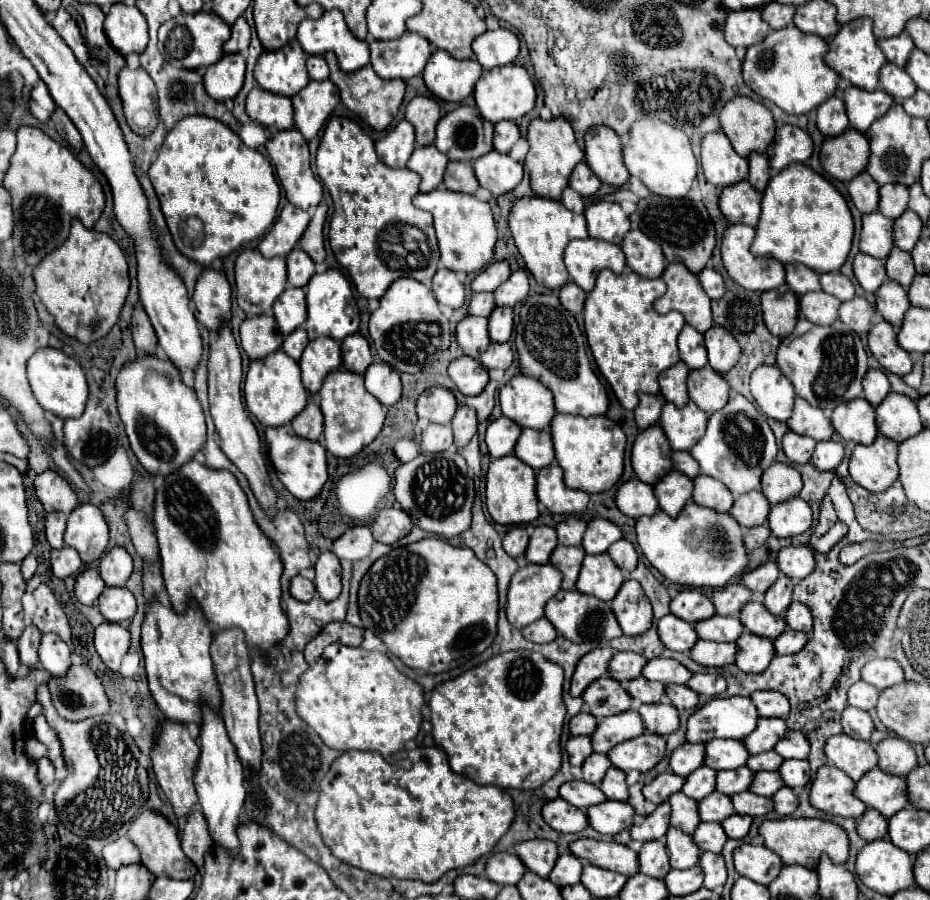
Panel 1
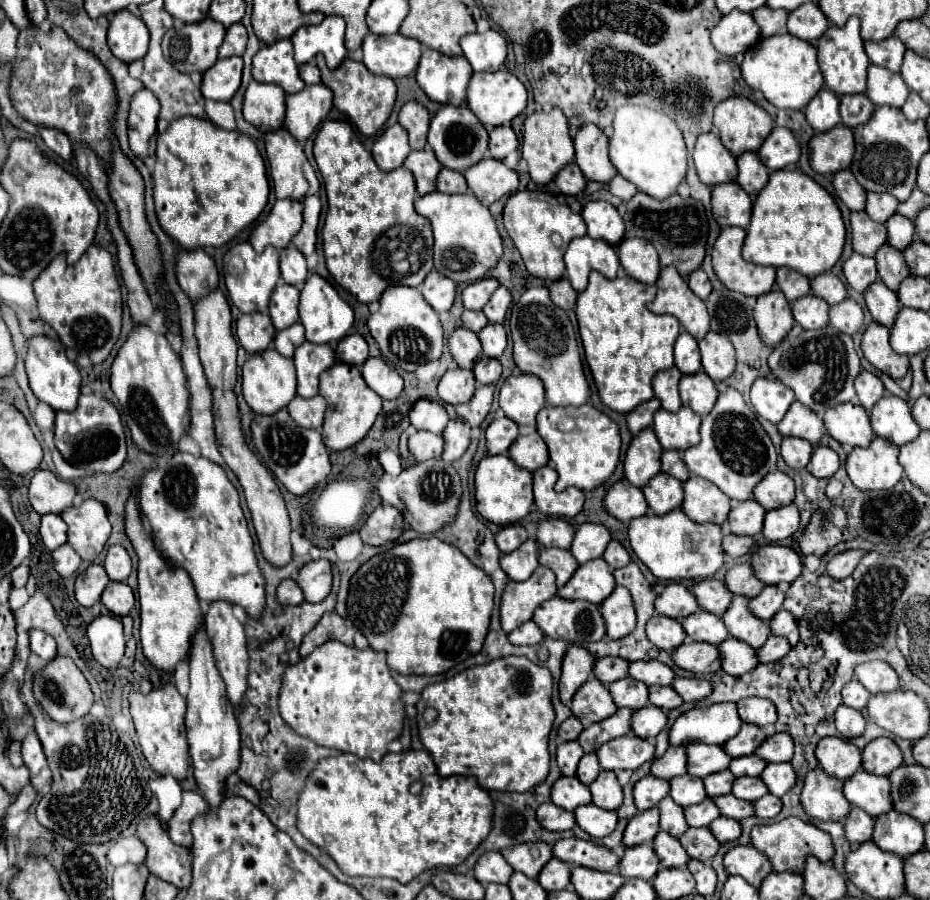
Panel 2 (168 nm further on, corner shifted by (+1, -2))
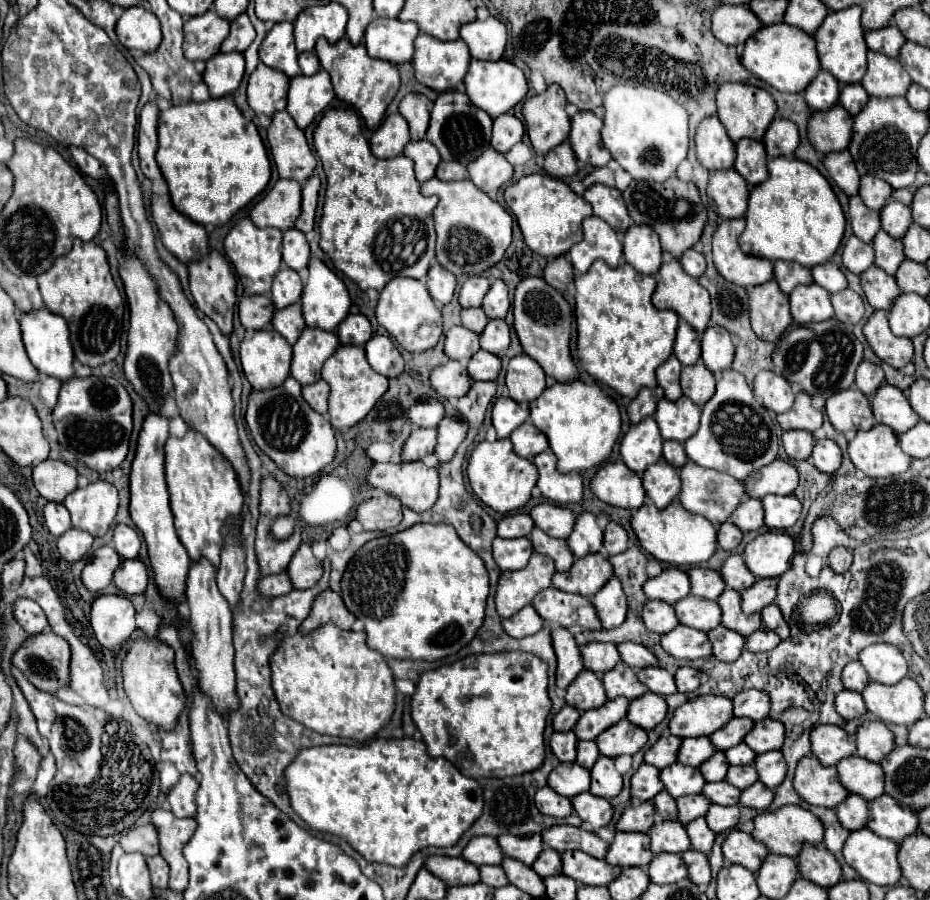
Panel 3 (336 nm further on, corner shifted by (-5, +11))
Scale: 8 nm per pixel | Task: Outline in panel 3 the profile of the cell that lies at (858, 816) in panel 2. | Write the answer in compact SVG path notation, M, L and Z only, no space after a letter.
M850 794L842 804L838 804L836 808L836 814L838 814L838 820L842 822L842 826L846 830L860 830L862 826L866 826L866 822L870 820L870 814L866 810L868 806L868 800L864 800L862 796L858 794Z

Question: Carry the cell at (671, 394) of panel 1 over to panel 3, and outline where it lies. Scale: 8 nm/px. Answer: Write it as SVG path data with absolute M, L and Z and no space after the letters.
M670 356L662 366L658 366L656 370L656 378L658 378L658 386L664 388L664 396L668 400L676 400L682 396L680 390L680 370L682 364L678 362L678 358Z

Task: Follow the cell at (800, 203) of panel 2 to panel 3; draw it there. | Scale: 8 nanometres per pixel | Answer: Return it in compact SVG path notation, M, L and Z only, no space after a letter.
M770 158L770 178L752 188L746 212L746 230L738 244L746 254L768 260L792 260L806 268L828 262L838 250L846 218L828 180L808 162L798 158Z

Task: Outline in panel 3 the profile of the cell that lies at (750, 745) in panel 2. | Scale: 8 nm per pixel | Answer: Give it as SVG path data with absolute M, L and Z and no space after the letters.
M732 718L724 728L716 730L716 734L712 734L710 740L714 742L714 746L718 750L724 752L726 748L732 748L732 746L740 744L752 728L754 728L754 720L750 720L750 718Z

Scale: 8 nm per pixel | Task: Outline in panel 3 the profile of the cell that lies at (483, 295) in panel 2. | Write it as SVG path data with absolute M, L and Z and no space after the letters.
M470 276L460 288L460 304L462 304L462 308L480 306L482 298L488 292L488 288L490 288L490 278L486 278L486 276Z

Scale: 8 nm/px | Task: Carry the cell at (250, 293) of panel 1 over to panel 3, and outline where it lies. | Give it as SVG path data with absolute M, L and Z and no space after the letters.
M242 218L226 236L224 252L226 258L232 262L236 272L248 280L250 294L270 294L272 278L280 270L282 264L282 232L276 228L258 228L252 224L250 218Z

